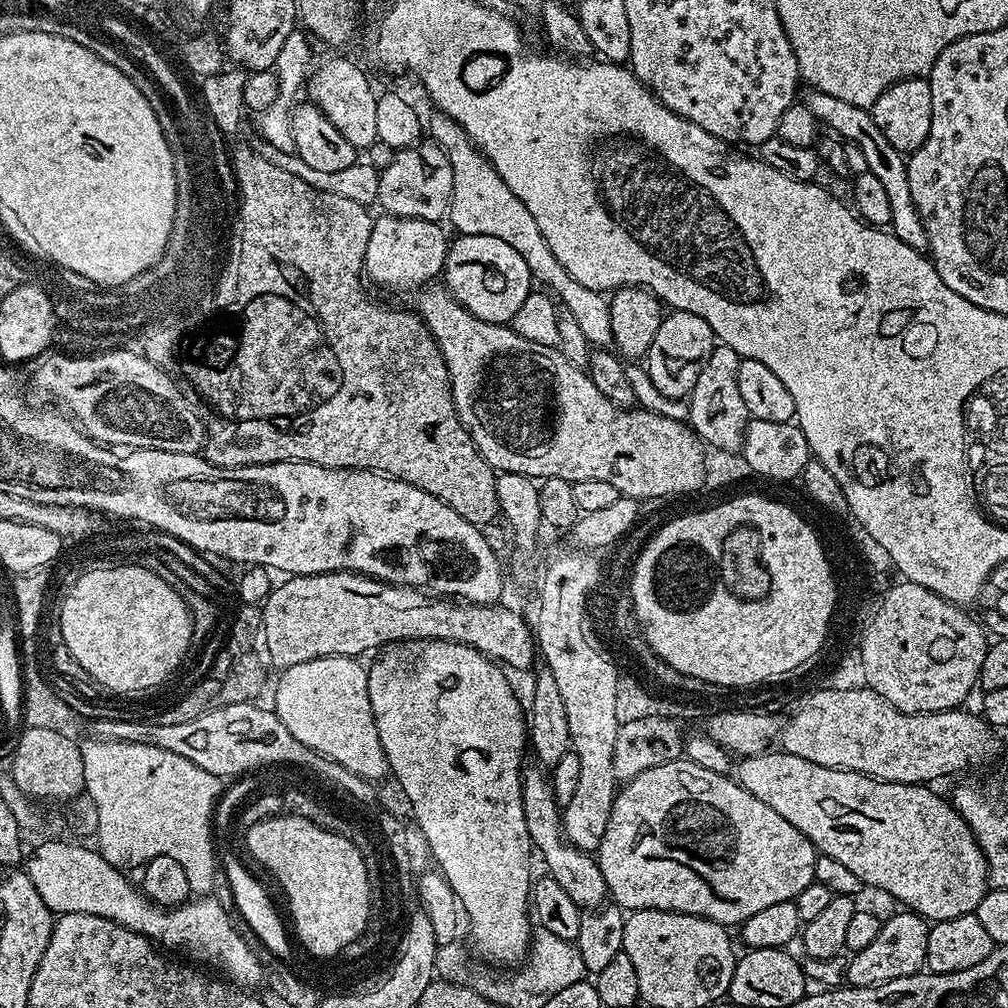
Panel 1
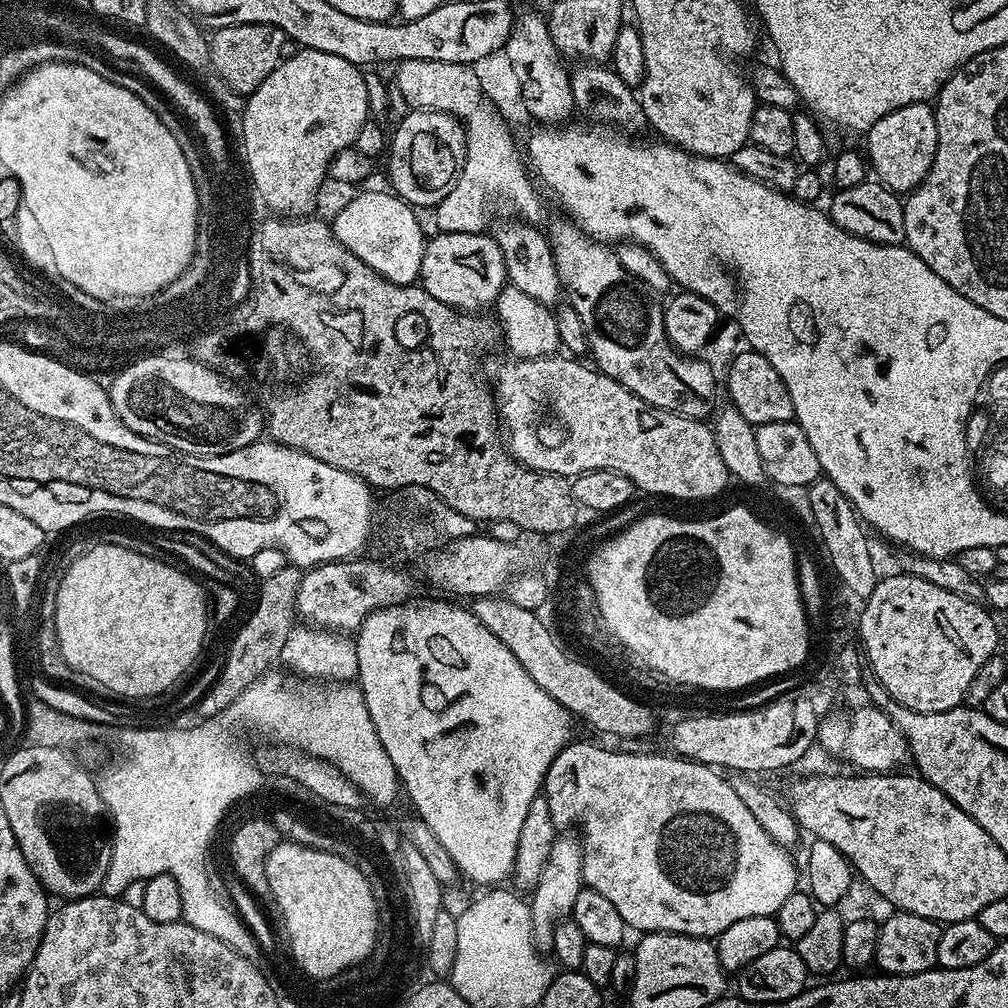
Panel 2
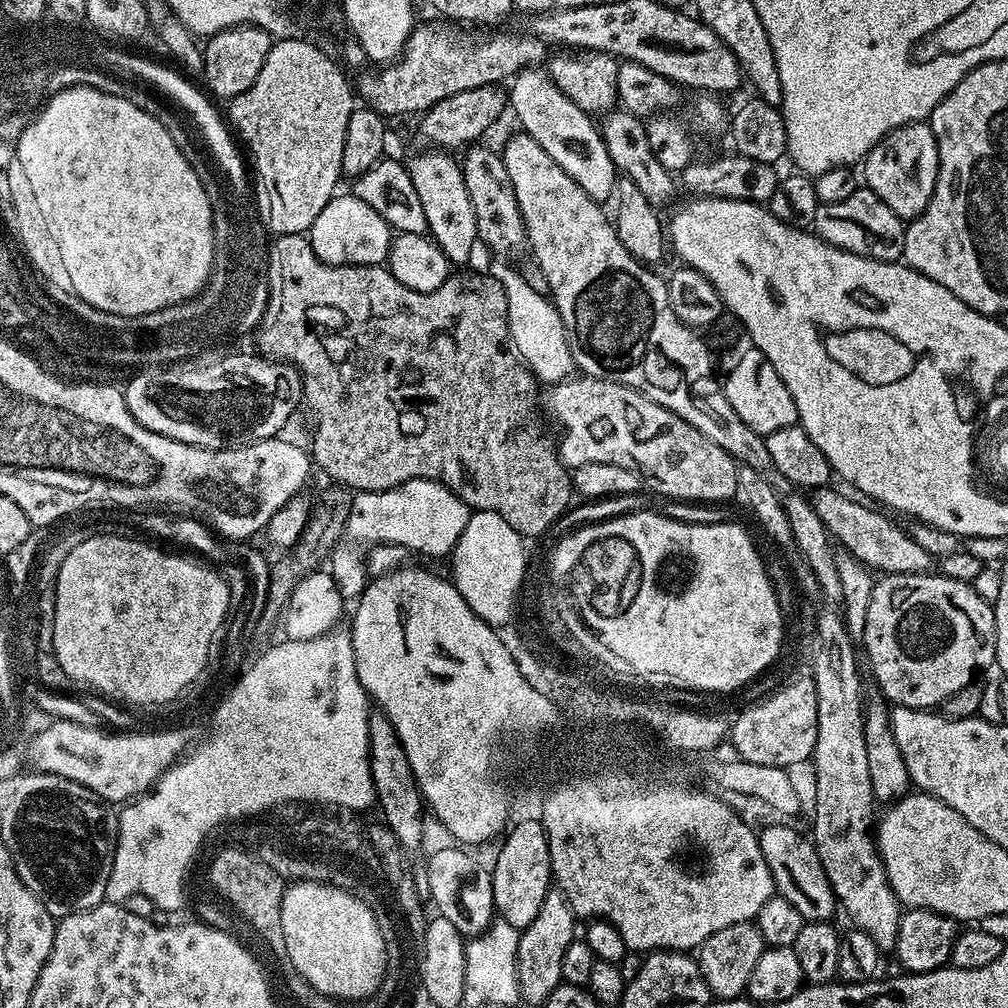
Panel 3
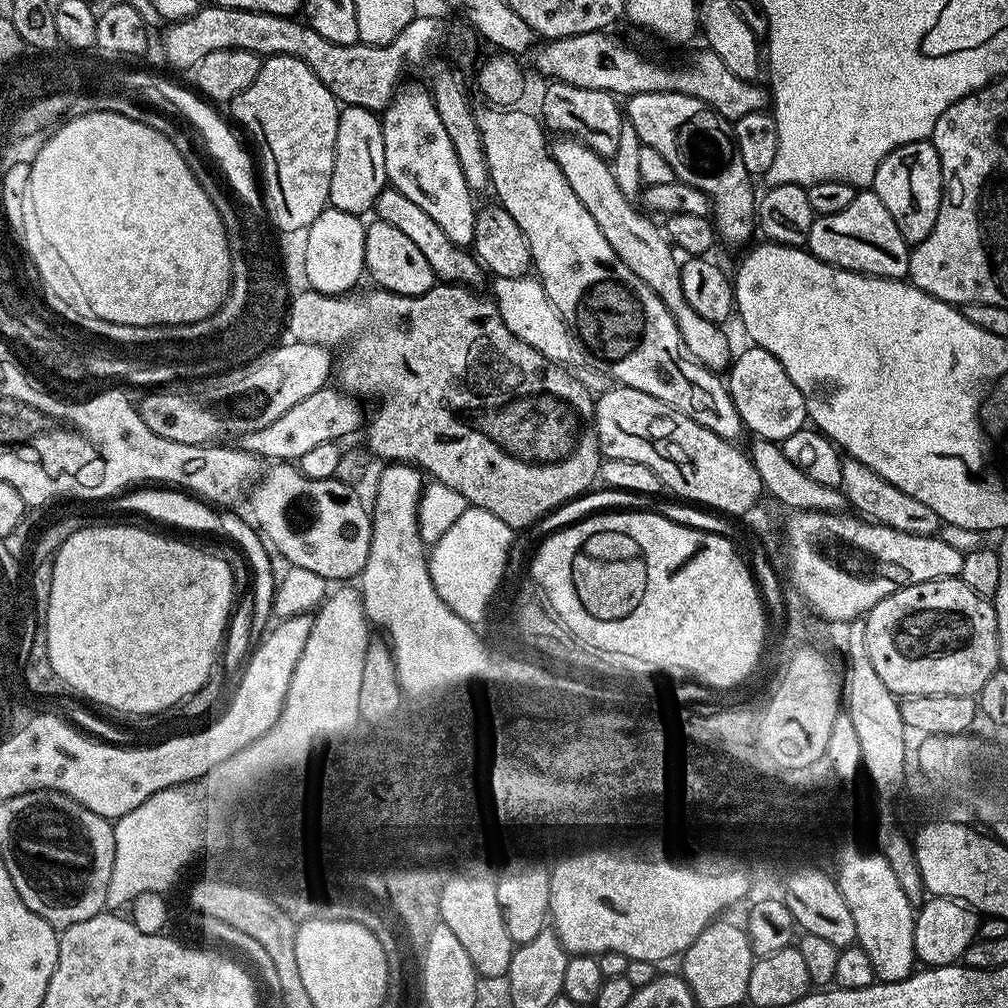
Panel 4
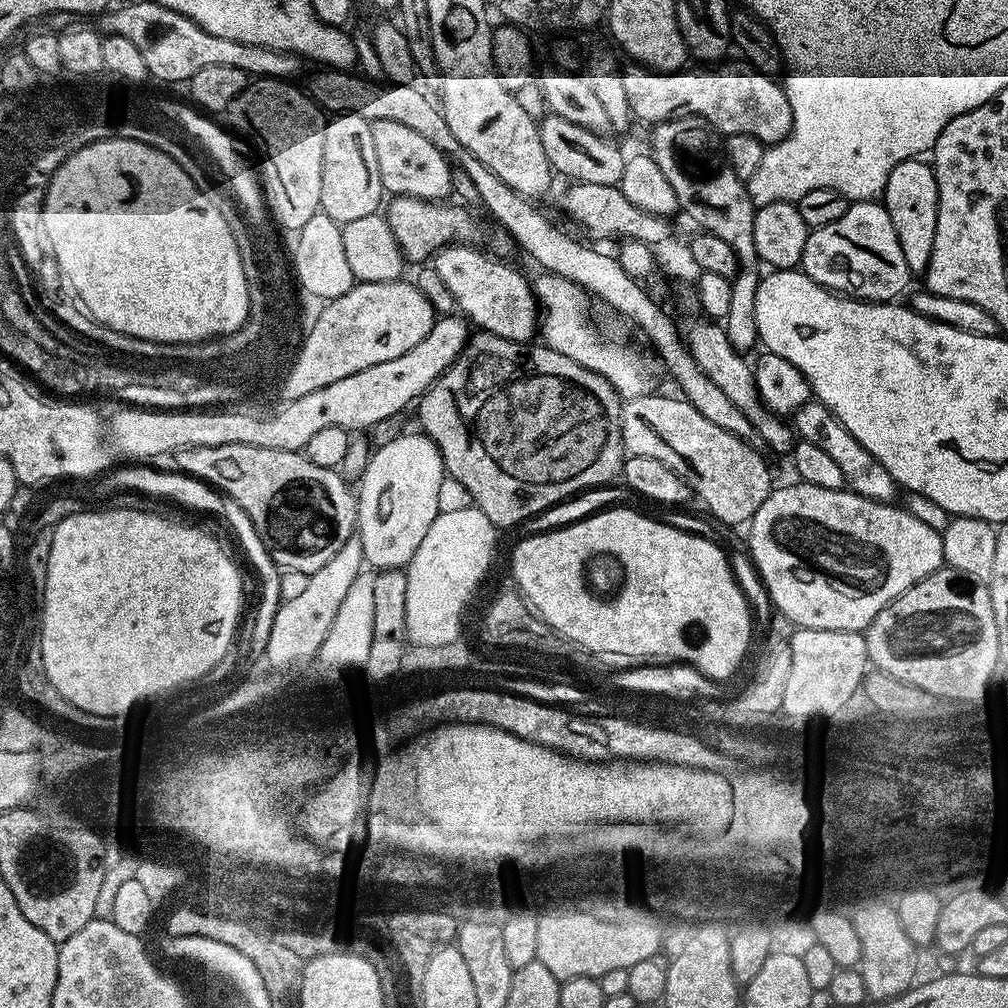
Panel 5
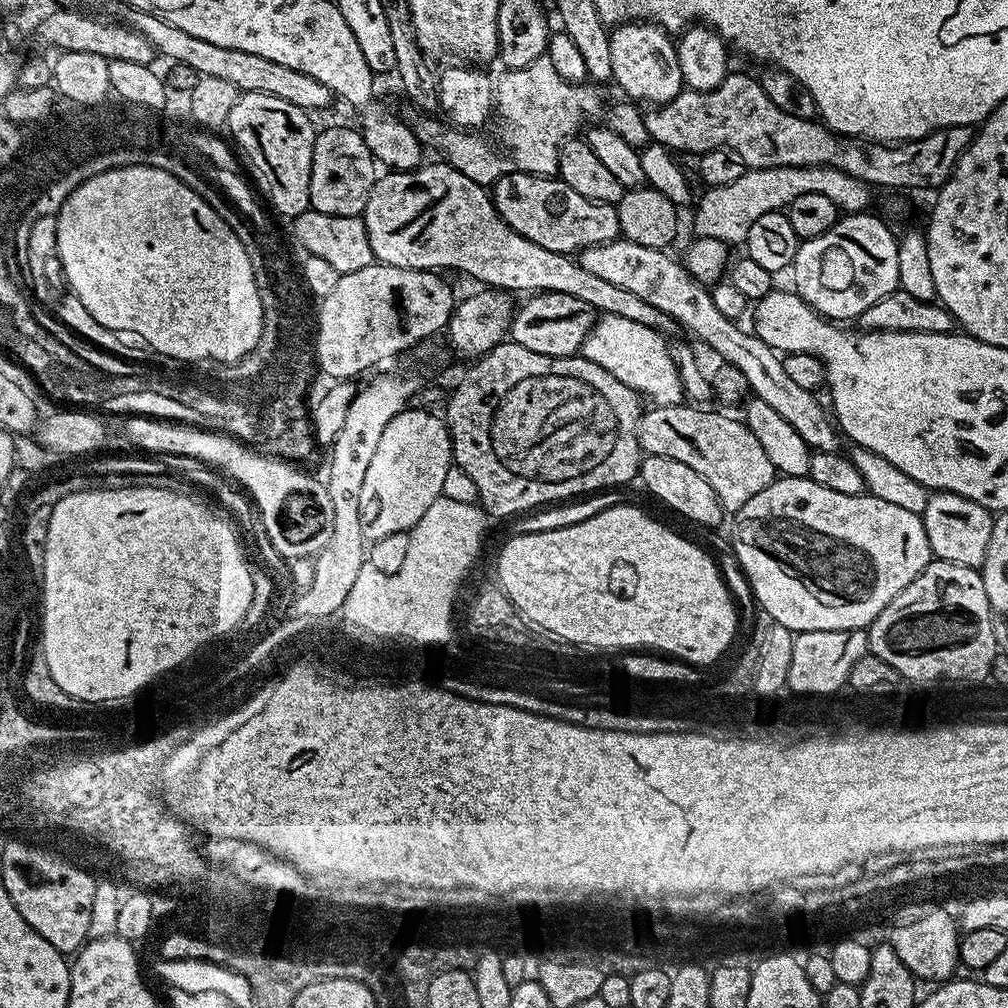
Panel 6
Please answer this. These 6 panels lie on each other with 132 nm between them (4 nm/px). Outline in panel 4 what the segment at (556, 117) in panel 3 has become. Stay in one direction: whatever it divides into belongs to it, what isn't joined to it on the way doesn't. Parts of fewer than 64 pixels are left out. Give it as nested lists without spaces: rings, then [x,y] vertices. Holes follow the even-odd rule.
[[[571,138],[553,139],[550,147],[562,174],[566,174],[566,182],[570,182],[570,190],[574,190],[578,202],[590,210],[590,218],[594,218],[598,230],[602,230],[606,242],[614,246],[614,254],[618,254],[618,258],[622,258],[622,262],[626,262],[626,266],[630,266],[630,270],[634,270],[634,274],[638,274],[638,278],[642,278],[642,282],[646,282],[646,286],[650,286],[650,290],[654,290],[670,310],[689,356],[703,368],[723,373],[734,359],[734,348],[728,345],[728,336],[721,325],[706,322],[706,318],[700,317],[686,302],[680,278],[681,261],[672,257],[674,248],[667,235],[657,225],[656,229],[647,220],[649,217],[639,207],[636,209],[637,205],[628,200],[622,190],[618,190],[611,163],[605,157],[587,148],[581,140]]]

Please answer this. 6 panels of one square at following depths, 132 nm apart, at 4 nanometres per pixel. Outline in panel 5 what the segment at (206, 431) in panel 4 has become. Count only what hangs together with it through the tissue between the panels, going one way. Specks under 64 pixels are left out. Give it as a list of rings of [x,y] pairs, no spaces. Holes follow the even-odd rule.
[[[401,278],[390,282],[356,282],[348,293],[327,301],[317,314],[312,329],[309,332],[307,329],[288,375],[282,381],[283,399],[302,398],[302,394],[322,390],[322,386],[330,386],[330,382],[338,382],[338,378],[366,370],[366,366],[402,358],[406,350],[418,346],[418,342],[430,334],[438,313],[424,291],[406,281]]]

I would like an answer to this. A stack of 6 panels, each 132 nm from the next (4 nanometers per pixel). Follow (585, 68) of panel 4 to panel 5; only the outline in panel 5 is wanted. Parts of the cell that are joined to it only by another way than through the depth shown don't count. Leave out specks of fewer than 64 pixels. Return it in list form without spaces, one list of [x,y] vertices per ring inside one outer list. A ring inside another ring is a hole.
[[[632,66],[624,72],[626,98],[630,98],[630,110],[637,121],[655,126],[667,120],[680,120],[684,116],[699,116],[710,128],[716,129],[721,137],[734,134],[750,134],[765,146],[780,144],[792,132],[794,117],[790,102],[783,87],[773,77],[756,71],[751,66],[744,68],[722,68],[723,66],[695,66],[679,72],[653,72],[643,66]]]

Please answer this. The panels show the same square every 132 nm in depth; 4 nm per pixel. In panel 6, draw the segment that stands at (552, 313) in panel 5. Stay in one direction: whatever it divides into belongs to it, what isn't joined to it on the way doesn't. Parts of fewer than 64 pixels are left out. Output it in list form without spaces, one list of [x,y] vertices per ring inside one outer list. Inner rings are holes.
[[[604,314],[597,319],[596,327],[584,340],[582,354],[590,362],[602,366],[602,370],[614,374],[614,378],[618,378],[618,382],[626,382],[626,386],[635,389],[641,397],[649,396],[653,400],[651,402],[653,405],[679,404],[685,399],[684,387],[670,351],[669,341],[664,340],[667,339],[661,333],[650,326],[642,326],[642,322],[630,322],[630,318]]]

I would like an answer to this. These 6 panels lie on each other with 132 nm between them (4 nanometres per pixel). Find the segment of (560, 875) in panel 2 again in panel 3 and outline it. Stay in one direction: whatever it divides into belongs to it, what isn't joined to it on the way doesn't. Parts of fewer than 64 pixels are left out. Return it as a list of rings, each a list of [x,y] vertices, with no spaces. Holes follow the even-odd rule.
[[[552,886],[535,915],[534,922],[522,929],[518,942],[518,990],[520,999],[526,1005],[542,1006],[546,998],[562,983],[562,958],[566,955],[566,946],[577,939],[578,917],[570,902],[566,902],[559,888]]]

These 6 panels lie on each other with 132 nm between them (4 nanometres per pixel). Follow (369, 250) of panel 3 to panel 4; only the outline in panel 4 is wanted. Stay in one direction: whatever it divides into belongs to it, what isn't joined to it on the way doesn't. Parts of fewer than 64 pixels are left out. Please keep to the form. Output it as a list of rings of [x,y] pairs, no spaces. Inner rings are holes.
[[[334,207],[324,208],[304,234],[304,274],[307,287],[324,295],[345,295],[355,289],[365,267],[365,234],[367,227],[360,216]]]

